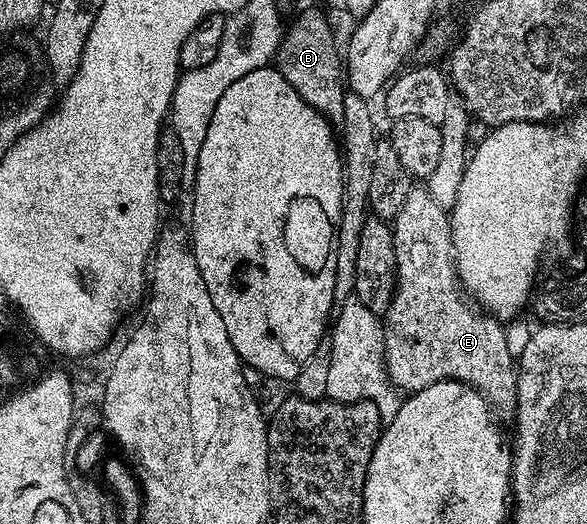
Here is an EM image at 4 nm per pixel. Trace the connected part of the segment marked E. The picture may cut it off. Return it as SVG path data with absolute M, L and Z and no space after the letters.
M424 187L411 188L400 215L392 222L394 250L398 271L394 282L394 297L384 314L384 351L386 373L394 388L403 394L418 393L424 387L432 387L437 381L462 381L481 393L487 405L499 418L515 412L518 407L518 371L516 358L508 353L505 328L497 318L476 307L458 279L454 265L454 244L450 234L450 218L447 210L433 201Z

